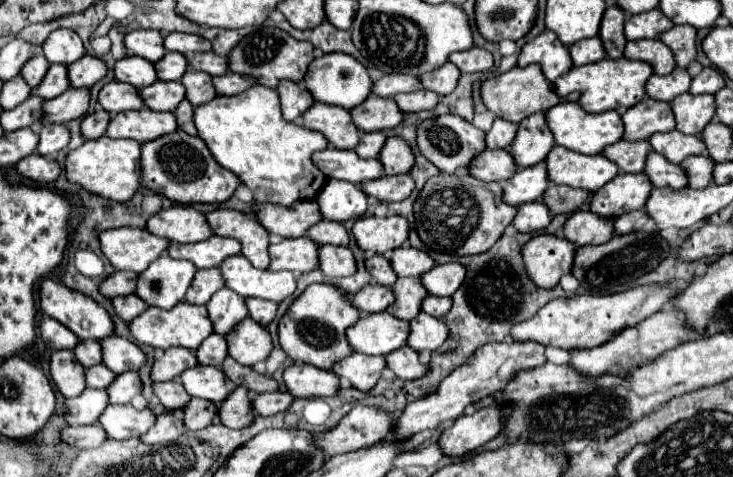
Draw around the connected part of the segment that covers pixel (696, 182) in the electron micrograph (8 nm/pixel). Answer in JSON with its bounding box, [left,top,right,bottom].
[681,156,715,188]

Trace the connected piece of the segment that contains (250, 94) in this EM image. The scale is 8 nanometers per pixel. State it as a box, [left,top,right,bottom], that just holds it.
[195,84,329,206]

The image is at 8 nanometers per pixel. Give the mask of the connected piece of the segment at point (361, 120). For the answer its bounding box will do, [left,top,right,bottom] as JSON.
[351,94,403,132]

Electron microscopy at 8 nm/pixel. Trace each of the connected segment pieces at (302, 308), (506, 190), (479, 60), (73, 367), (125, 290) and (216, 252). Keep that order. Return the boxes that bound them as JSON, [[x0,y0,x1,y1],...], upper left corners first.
[[279,284,359,370],[503,162,547,206],[449,46,493,72],[51,350,87,398],[99,272,139,298],[167,236,239,268]]

